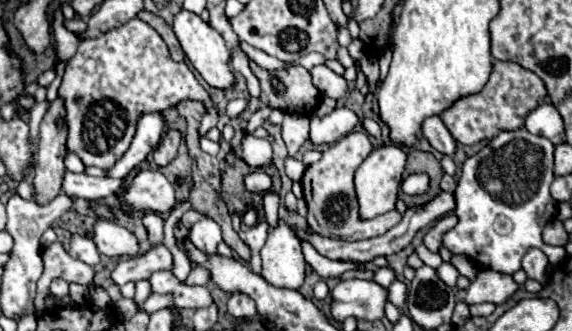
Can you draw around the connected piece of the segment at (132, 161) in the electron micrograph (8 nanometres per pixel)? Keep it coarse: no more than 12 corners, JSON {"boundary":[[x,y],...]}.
{"boundary":[[160,114],[142,116],[128,152],[108,170],[128,176],[158,146]]}

